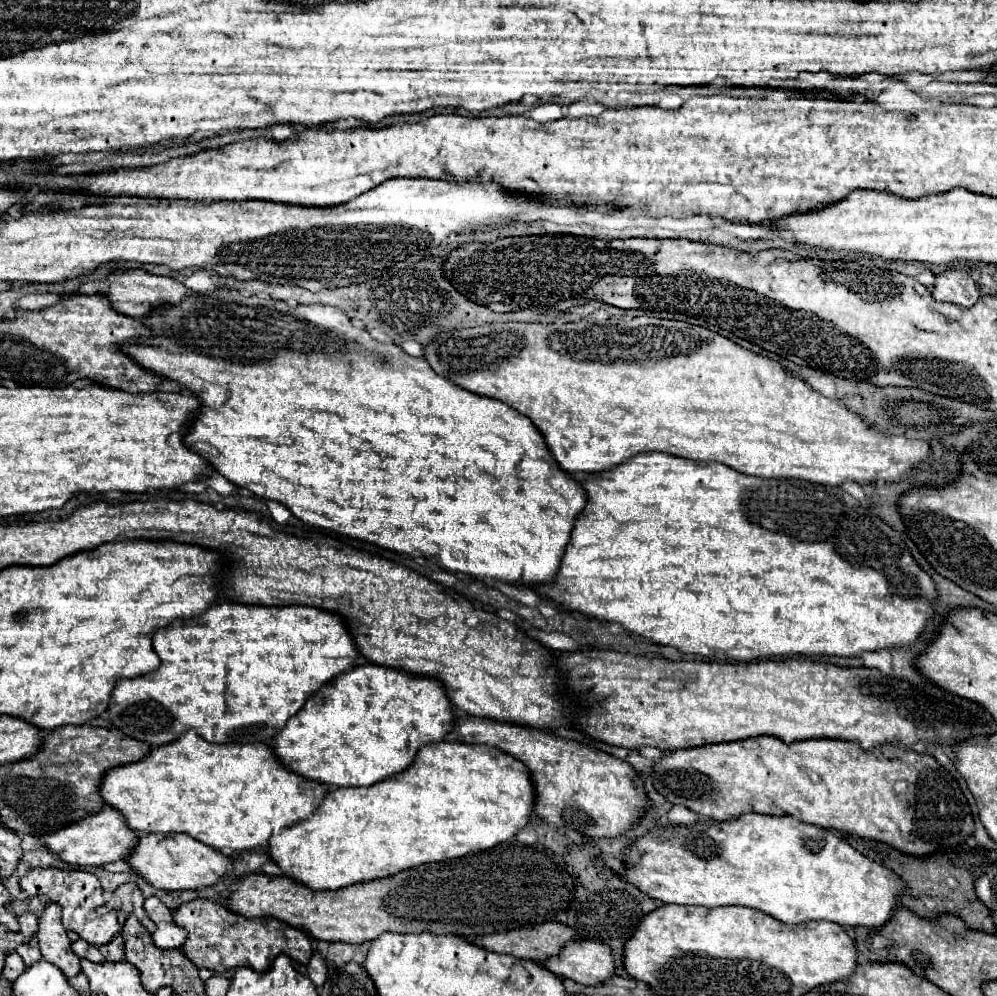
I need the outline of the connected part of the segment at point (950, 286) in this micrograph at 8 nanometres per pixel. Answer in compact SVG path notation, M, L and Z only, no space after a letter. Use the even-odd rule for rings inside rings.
M947 270L937 276L933 298L937 302L957 304L959 308L971 308L981 298L981 292L977 282L965 270Z

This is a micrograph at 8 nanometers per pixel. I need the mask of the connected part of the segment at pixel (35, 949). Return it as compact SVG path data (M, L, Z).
M33 936L29 942L21 944L21 946L17 948L17 952L19 952L19 956L23 958L23 962L25 962L27 966L31 966L33 962L41 960L41 952L39 952L39 946L37 946L37 936Z

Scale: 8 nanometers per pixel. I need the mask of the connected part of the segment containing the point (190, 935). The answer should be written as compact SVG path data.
M197 898L187 904L181 904L173 912L173 918L179 926L187 930L187 940L183 944L185 956L197 968L205 968L215 974L225 974L227 970L239 966L249 966L257 972L265 972L271 968L273 960L279 954L287 954L301 964L309 964L309 958L313 954L311 940L305 932L275 918L243 918L241 914L231 912L229 908L213 900Z

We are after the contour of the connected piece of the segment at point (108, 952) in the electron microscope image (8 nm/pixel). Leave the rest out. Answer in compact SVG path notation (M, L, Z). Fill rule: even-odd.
M117 934L117 936L111 940L111 944L101 944L99 950L101 950L101 954L105 956L107 962L123 960L123 940L121 940L121 936Z

